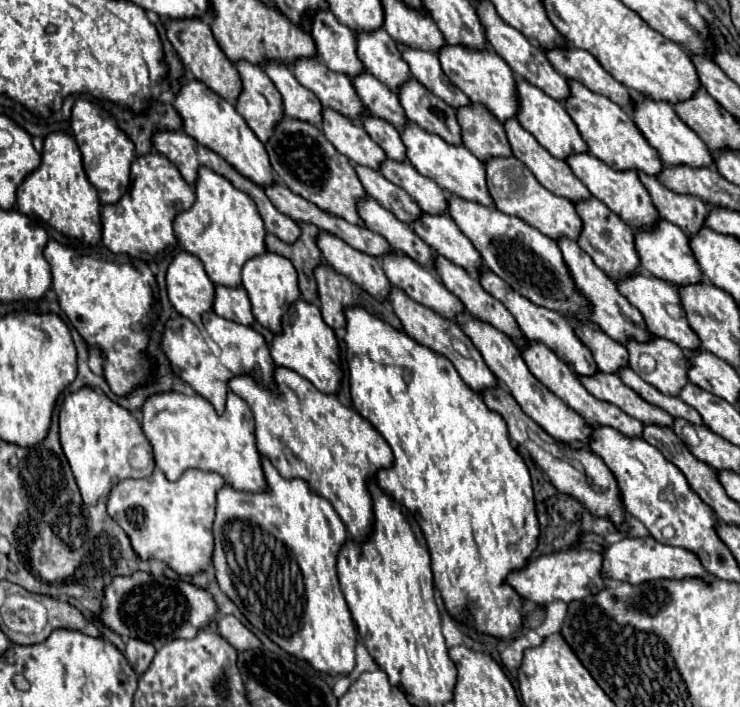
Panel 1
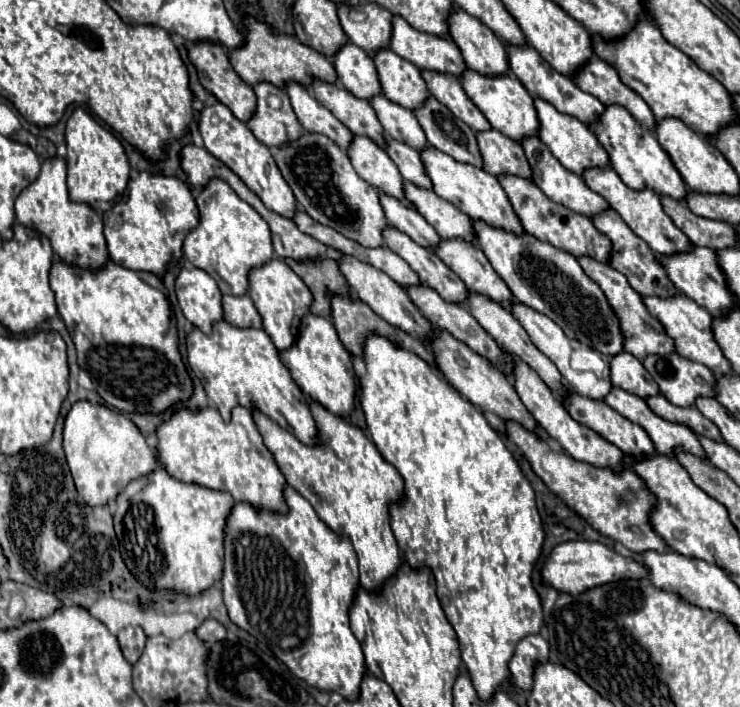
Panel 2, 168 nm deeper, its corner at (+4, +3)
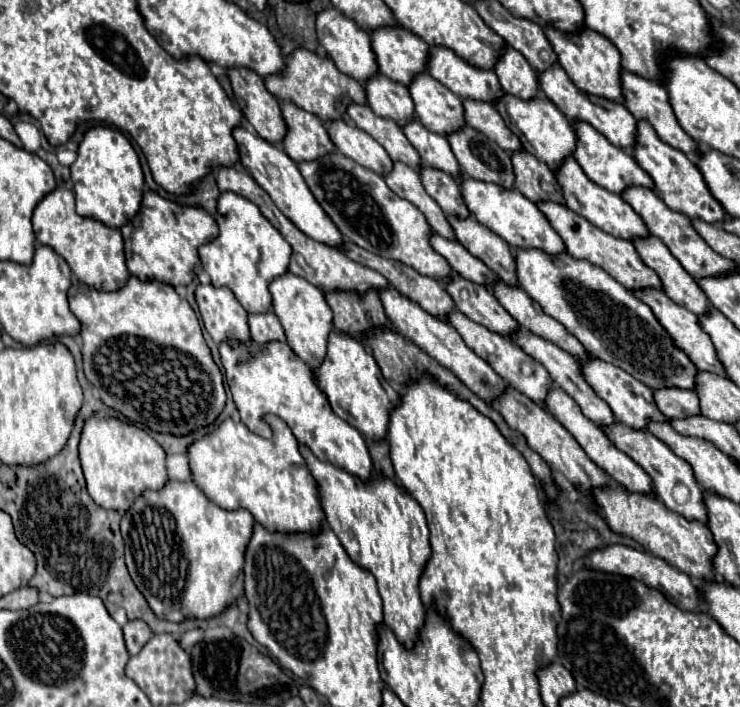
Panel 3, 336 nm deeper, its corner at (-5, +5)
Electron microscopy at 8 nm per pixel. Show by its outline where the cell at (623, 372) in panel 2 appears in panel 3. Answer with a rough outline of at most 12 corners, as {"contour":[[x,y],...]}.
{"contour":[[659,389],[655,403],[667,419],[701,413],[697,393]]}

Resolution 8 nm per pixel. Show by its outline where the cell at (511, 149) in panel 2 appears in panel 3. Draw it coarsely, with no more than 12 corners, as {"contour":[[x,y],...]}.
{"contour":[[515,151],[515,189],[529,201],[565,205],[553,171]]}

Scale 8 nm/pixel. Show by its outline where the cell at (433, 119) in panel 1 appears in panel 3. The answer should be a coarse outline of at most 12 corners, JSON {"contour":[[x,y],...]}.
{"contour":[[469,125],[447,141],[467,177],[513,189],[511,155]]}

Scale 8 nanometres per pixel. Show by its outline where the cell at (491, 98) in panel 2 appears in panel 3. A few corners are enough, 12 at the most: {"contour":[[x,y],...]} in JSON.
{"contour":[[545,95],[495,103],[551,171],[575,153],[573,125]]}

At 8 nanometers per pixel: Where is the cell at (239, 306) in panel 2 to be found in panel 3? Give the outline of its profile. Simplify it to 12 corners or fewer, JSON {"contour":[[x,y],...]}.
{"contour":[[251,313],[251,337],[265,345],[285,341],[275,313]]}

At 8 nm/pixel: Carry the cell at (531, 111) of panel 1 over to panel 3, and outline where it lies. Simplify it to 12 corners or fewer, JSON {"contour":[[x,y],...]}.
{"contour":[[583,121],[575,161],[617,195],[655,183],[629,151]]}

